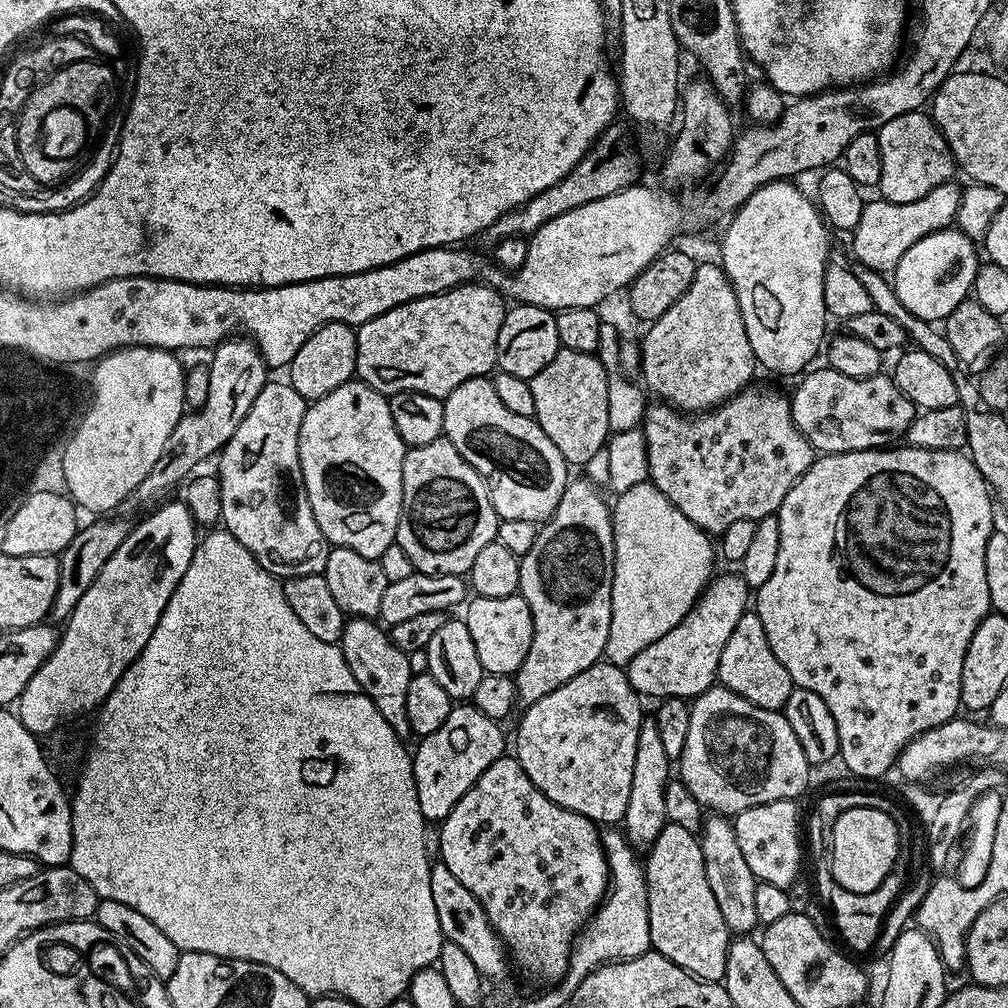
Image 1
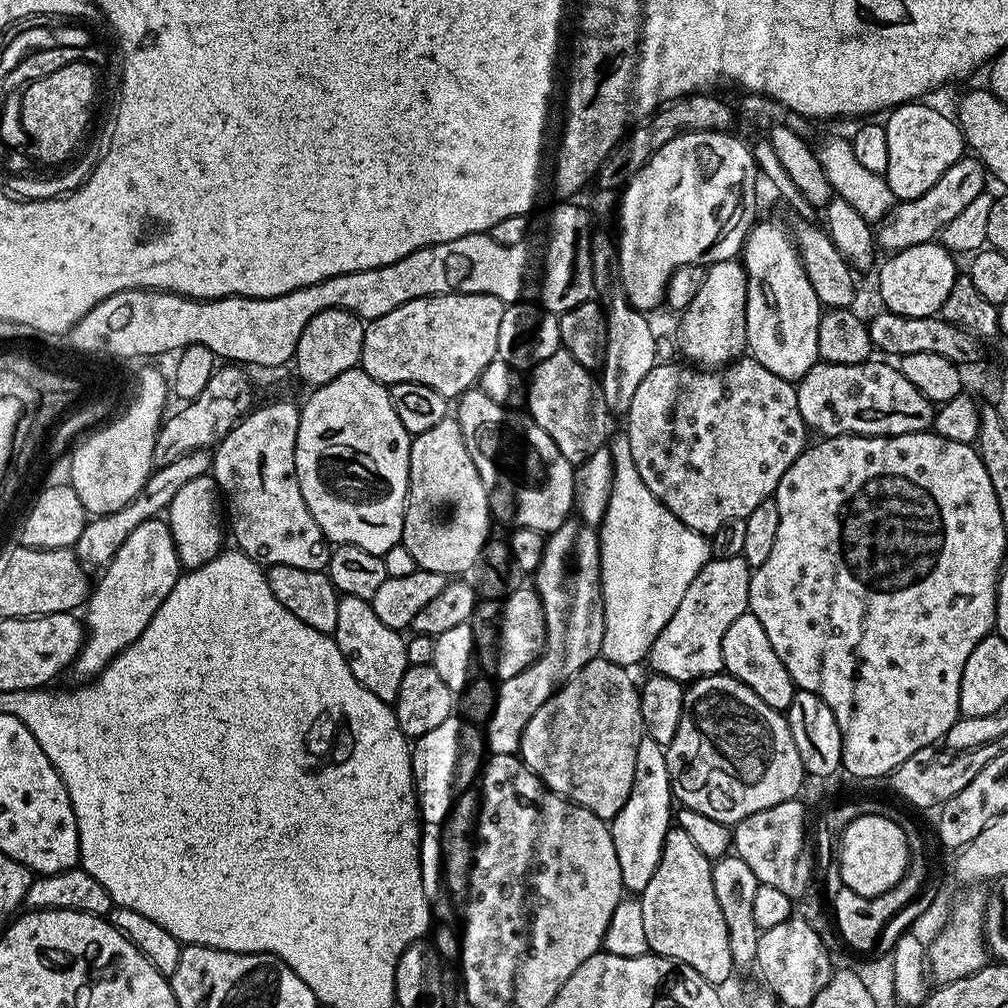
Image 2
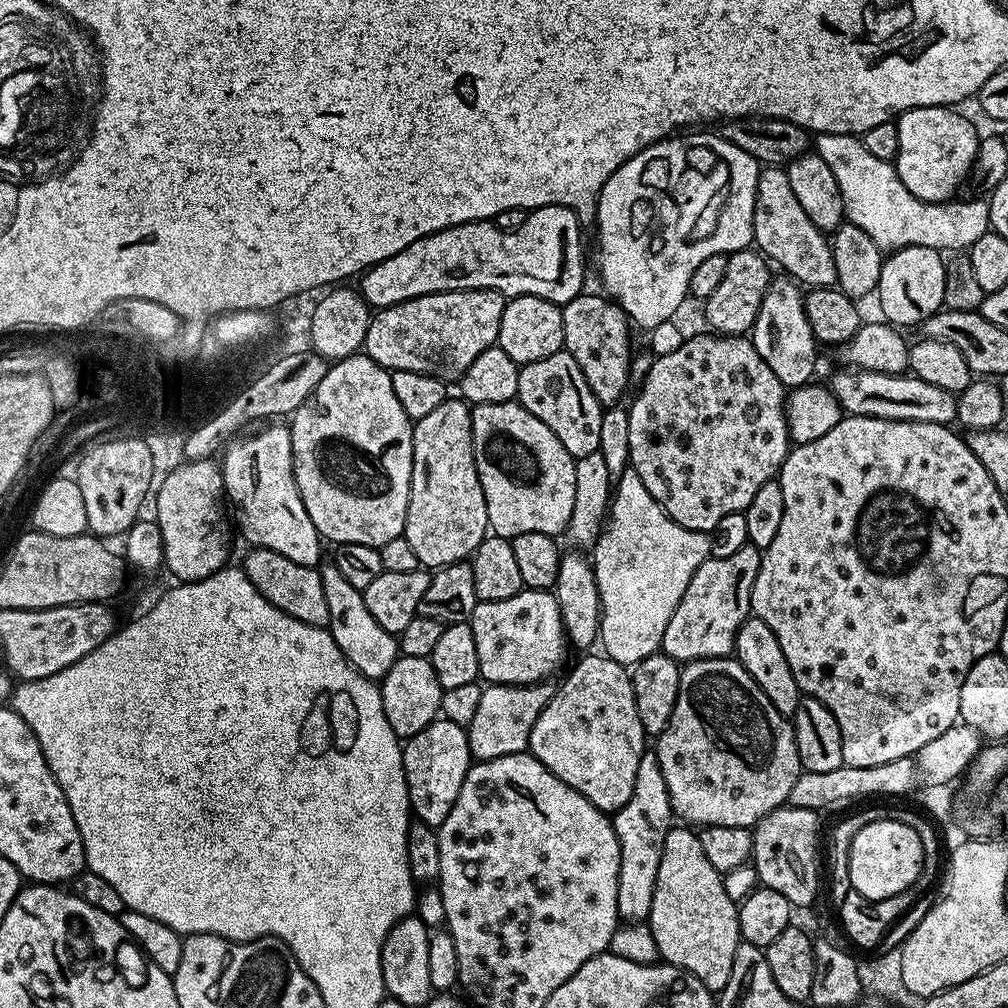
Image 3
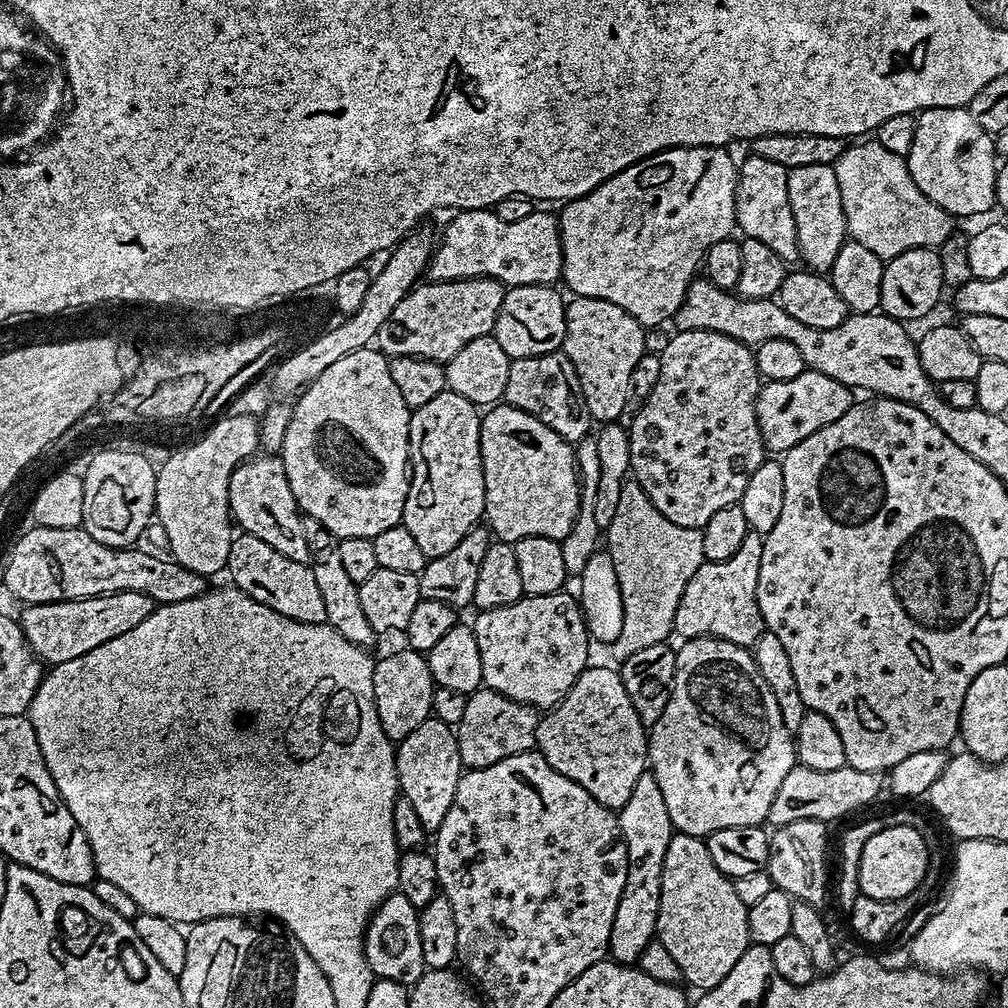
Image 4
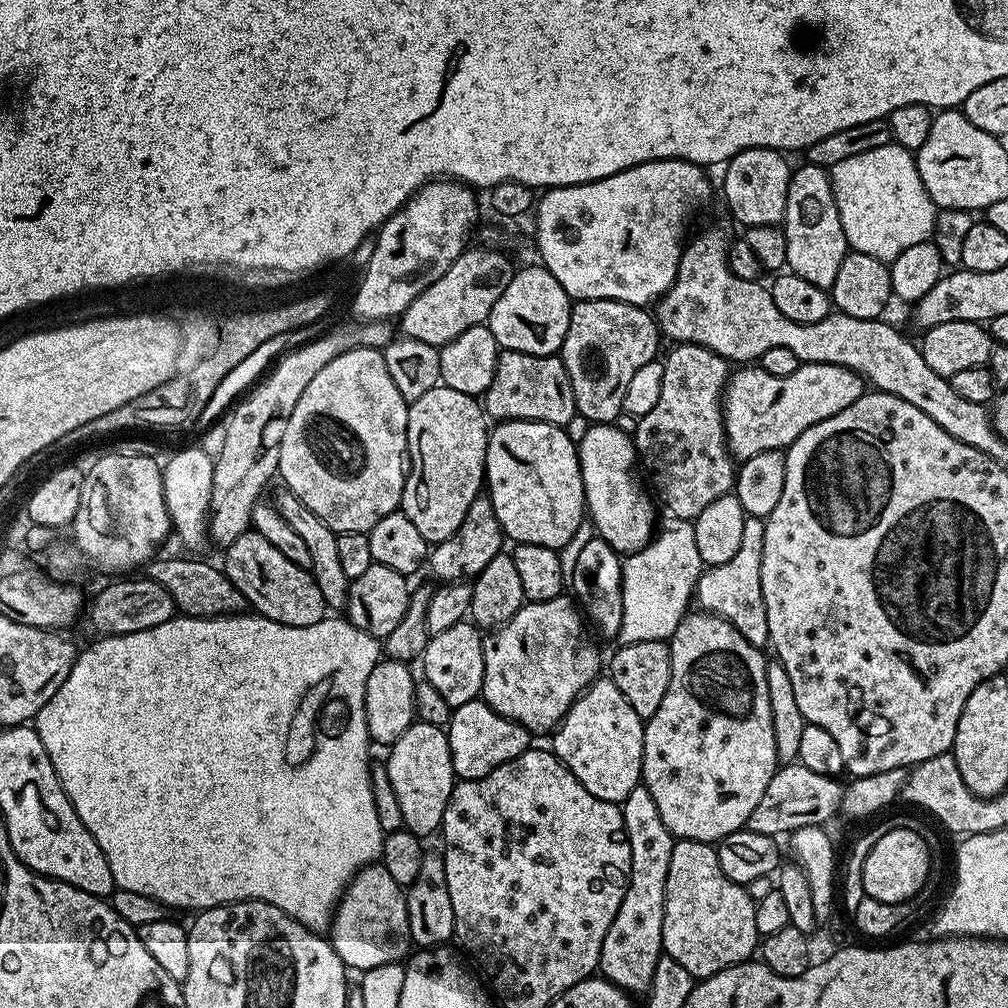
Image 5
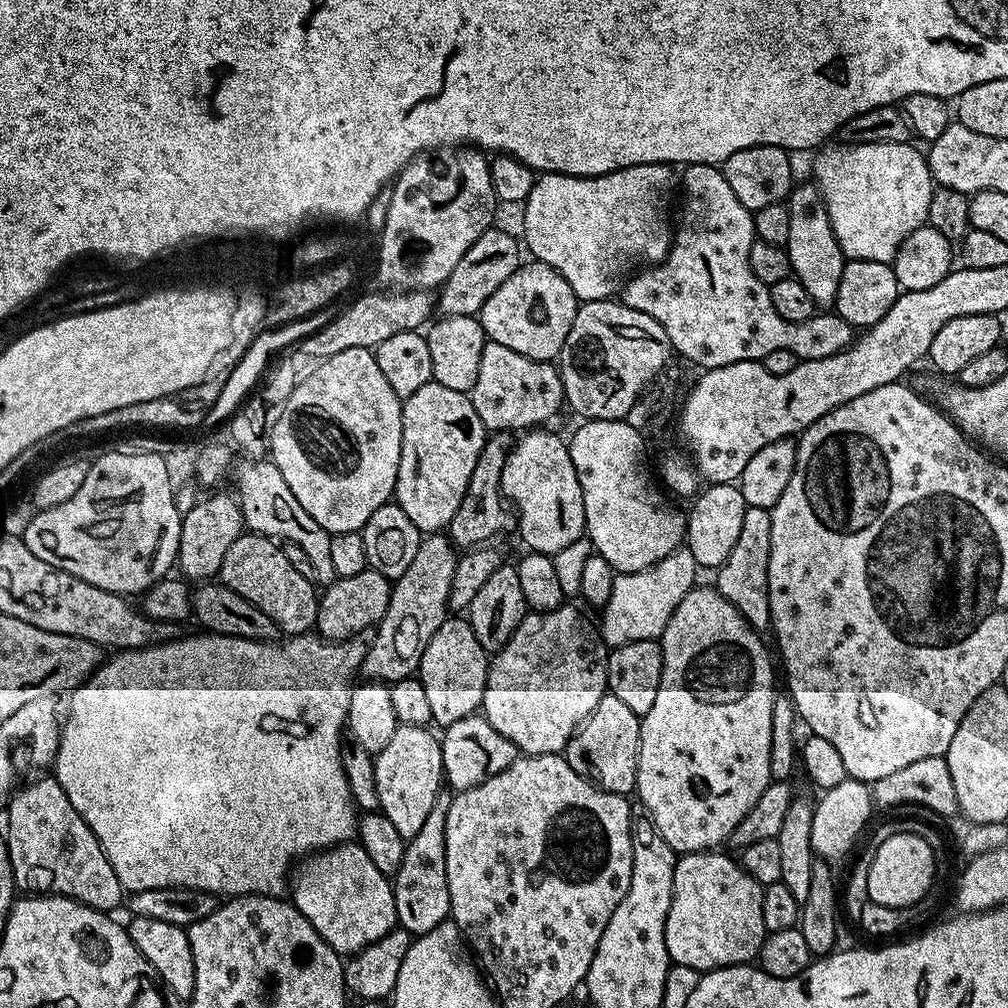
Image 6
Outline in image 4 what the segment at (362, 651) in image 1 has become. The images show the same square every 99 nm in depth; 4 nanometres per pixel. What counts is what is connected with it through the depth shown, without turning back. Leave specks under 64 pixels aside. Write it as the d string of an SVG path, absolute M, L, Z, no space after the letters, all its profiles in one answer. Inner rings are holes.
M311 518L305 519L304 529L306 530L308 549L312 551L312 573L318 582L322 602L326 602L327 624L334 630L338 630L338 634L342 634L342 638L354 642L359 648L371 649L372 643L378 640L378 634L372 629L370 622L366 622L358 585L348 577L346 569L342 567L342 561L338 555L337 537L328 532L326 526L322 526Z

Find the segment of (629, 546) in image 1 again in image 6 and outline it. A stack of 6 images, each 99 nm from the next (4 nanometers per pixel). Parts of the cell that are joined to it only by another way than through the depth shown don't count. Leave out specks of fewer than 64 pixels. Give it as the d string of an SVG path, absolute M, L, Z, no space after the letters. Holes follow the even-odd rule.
M681 546L662 562L641 572L626 572L615 577L610 598L602 607L604 621L599 621L598 631L609 649L626 646L626 642L659 640L663 636L678 602L697 583L698 566L694 554L687 546Z

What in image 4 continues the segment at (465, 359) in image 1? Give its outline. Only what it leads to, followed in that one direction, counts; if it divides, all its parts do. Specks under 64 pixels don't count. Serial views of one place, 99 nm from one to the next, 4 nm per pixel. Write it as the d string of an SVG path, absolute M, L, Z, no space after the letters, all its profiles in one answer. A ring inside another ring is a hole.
M488 276L417 283L406 298L394 306L394 314L382 322L375 347L389 358L413 356L447 362L466 342L474 342L474 338L487 336L495 329L505 291L505 285Z

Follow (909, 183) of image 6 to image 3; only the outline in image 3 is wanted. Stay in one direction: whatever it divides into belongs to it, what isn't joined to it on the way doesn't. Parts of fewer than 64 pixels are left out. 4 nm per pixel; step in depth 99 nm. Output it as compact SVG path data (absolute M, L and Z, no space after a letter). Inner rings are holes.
M819 133L814 140L814 152L834 170L834 178L838 178L847 223L866 230L885 253L891 254L897 248L926 246L941 254L960 254L972 248L974 242L990 230L988 206L983 199L956 198L943 204L927 204L925 200L914 198L914 194L902 186L895 163L874 158L859 135Z

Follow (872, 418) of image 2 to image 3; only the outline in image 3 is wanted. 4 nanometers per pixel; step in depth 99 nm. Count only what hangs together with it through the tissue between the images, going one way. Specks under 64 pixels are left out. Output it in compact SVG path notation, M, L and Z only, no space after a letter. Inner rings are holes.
M845 367L844 372L832 376L830 391L836 397L841 409L849 416L869 416L887 420L905 420L906 422L934 422L951 425L956 420L957 393L950 390L938 390L930 382L911 374L882 374L865 368Z

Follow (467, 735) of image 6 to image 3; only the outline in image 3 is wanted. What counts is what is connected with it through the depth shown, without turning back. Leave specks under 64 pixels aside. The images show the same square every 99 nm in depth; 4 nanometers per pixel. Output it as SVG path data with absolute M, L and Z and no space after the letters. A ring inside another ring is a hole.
M548 682L539 684L488 684L482 687L478 711L466 729L470 750L477 761L493 760L510 754L528 752L534 722L546 710L554 691Z

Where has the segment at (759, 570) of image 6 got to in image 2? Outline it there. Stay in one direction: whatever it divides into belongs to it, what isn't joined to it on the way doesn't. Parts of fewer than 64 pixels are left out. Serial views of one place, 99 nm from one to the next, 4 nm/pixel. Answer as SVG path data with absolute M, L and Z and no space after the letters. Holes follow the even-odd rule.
M743 555L709 559L694 578L694 582L690 582L670 622L666 622L658 638L654 638L646 657L647 663L652 663L651 671L657 676L674 678L681 682L691 682L699 676L724 672L722 638L726 635L726 630L730 630L730 622L748 611L751 577L752 572Z

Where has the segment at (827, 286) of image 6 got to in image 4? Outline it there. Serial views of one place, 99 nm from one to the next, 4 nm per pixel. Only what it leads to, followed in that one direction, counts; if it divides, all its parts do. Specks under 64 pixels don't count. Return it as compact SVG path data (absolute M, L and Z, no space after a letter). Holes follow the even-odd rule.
M830 164L822 166L798 166L788 174L790 210L794 210L794 222L798 234L800 260L811 271L827 273L834 266L834 258L848 236L846 214L842 210L842 190L838 190L838 174Z

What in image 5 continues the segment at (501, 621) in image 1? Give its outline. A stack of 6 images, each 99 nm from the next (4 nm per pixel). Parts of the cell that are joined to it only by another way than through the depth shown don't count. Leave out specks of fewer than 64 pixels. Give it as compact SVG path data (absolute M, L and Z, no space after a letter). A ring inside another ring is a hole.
M561 594L549 600L525 603L503 626L489 631L484 642L484 690L482 699L498 714L518 722L530 734L551 733L563 720L570 706L602 672L600 652L588 637L586 620L573 597Z

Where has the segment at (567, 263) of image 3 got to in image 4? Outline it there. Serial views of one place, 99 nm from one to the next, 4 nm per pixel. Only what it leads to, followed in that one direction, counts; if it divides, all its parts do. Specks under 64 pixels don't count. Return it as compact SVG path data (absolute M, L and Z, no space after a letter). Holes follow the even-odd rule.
M465 208L444 228L429 260L426 276L429 281L469 280L488 276L505 286L555 285L564 270L560 241L560 222L555 215L533 210L519 222L498 218L495 210Z

